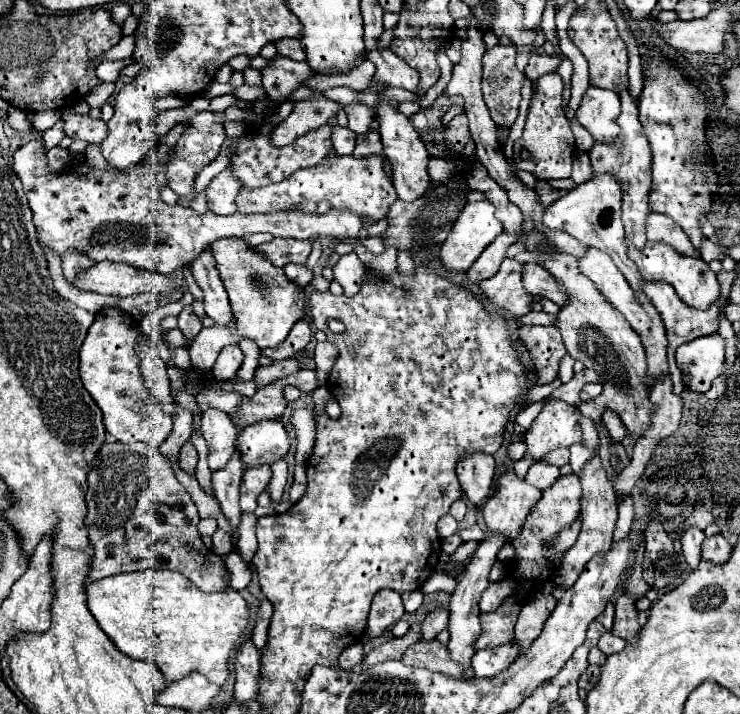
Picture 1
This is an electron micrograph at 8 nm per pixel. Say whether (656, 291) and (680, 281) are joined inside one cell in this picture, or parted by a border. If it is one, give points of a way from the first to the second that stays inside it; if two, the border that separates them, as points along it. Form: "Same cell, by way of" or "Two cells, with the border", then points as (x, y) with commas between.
Two cells, with the border (647, 281), (667, 282), (674, 288), (676, 294), (692, 308), (707, 310), (712, 304), (719, 301)

